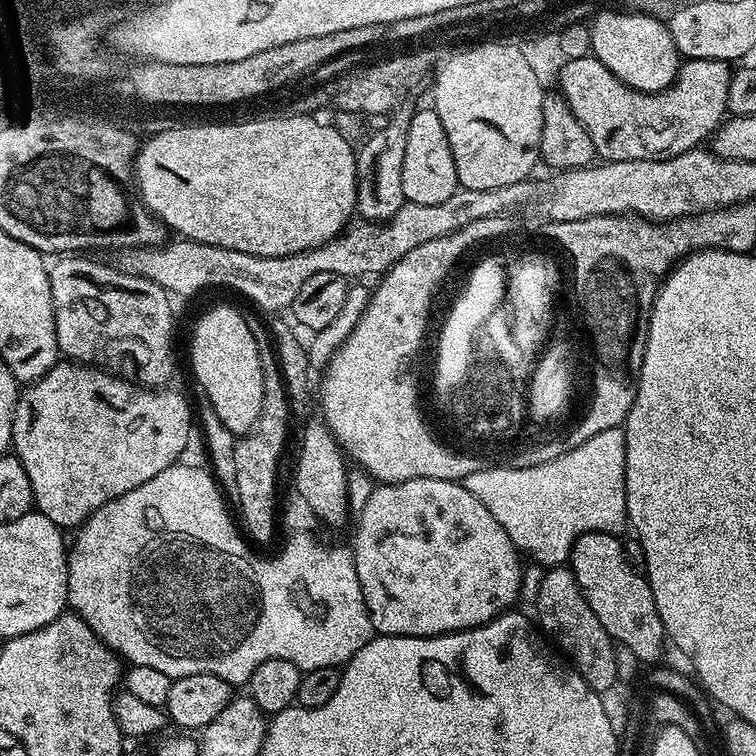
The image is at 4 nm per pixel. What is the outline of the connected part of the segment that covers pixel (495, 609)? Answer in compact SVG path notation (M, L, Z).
M410 478L397 484L377 483L373 487L370 498L359 510L356 520L356 537L350 541L352 557L356 563L358 586L362 590L362 598L366 602L366 610L370 614L373 629L382 636L445 636L451 632L464 632L468 628L477 628L488 624L495 616L500 616L513 607L512 604L522 596L522 561L516 543L502 530L498 518L464 488L463 483L442 478Z

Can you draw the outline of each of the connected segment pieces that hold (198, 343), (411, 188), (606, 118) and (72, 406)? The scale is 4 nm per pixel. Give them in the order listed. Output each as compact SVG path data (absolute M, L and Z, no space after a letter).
M216 304L197 318L192 328L192 372L200 383L202 396L213 404L227 430L243 434L256 425L258 414L262 414L264 379L258 346L245 313L228 304Z
M431 107L413 111L406 134L406 162L402 162L402 190L409 204L434 206L434 202L446 202L458 187L454 170L454 154L450 154L450 142L446 130L442 130L442 118Z
M591 54L564 60L561 65L558 91L570 106L574 116L578 118L578 122L586 126L586 134L590 134L590 142L594 142L596 155L604 162L662 160L683 152L691 152L693 148L701 147L726 119L730 80L734 71L733 65L727 60L685 59L680 65L680 73L676 75L676 80L661 92L639 92L626 86L626 82L619 80L597 56Z
M57 362L31 384L27 385L19 393L14 406L14 418L12 419L11 451L20 459L26 470L26 478L30 478L32 487L32 499L35 511L42 513L50 522L54 522L61 530L75 530L90 518L94 510L98 510L106 502L126 494L126 490L134 490L134 486L142 486L142 482L150 482L154 474L162 474L170 465L177 463L188 444L188 435L194 428L194 408L180 392L164 392L168 390L153 390L148 386L141 386L133 381L121 378L103 368L89 366L79 362Z

